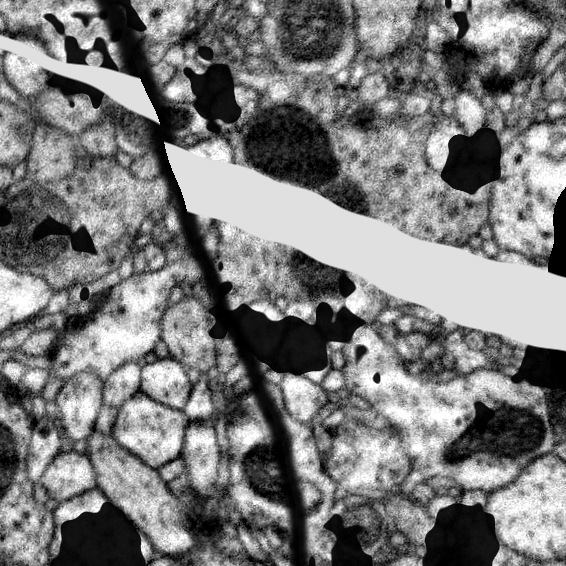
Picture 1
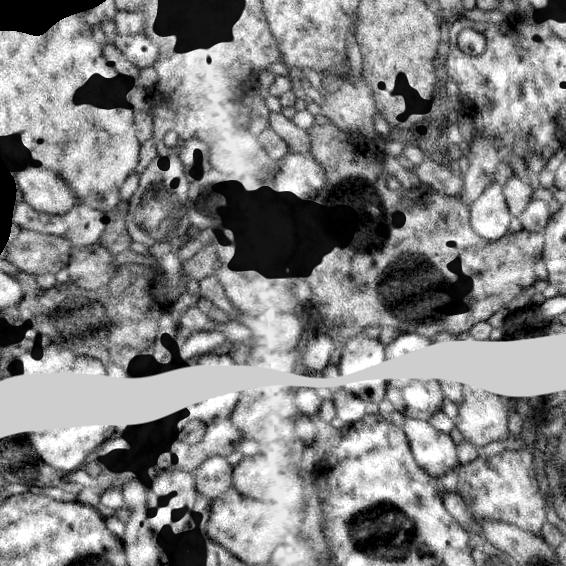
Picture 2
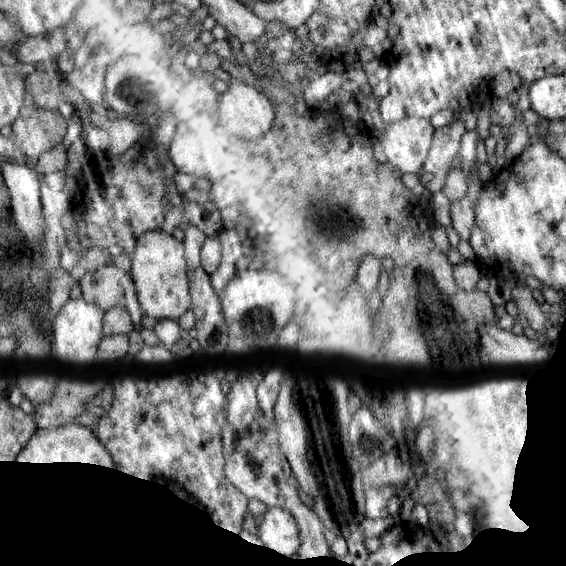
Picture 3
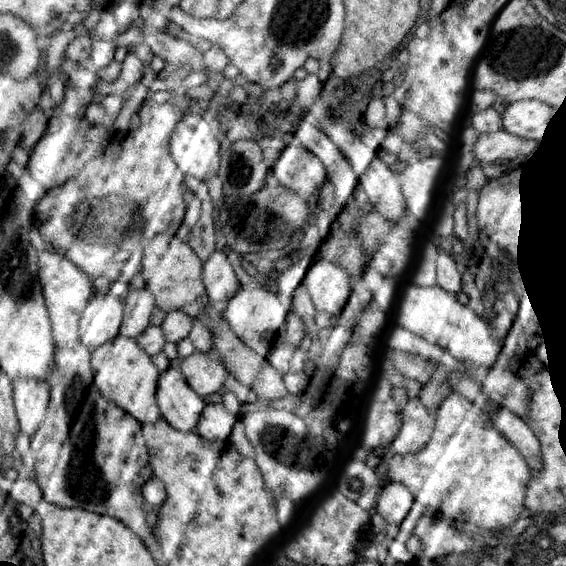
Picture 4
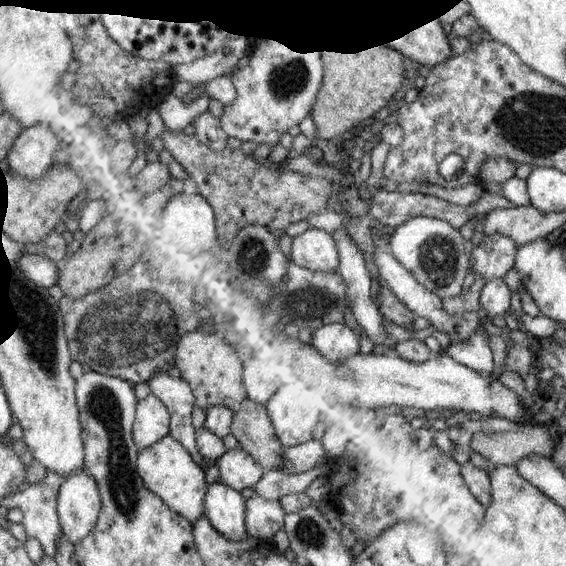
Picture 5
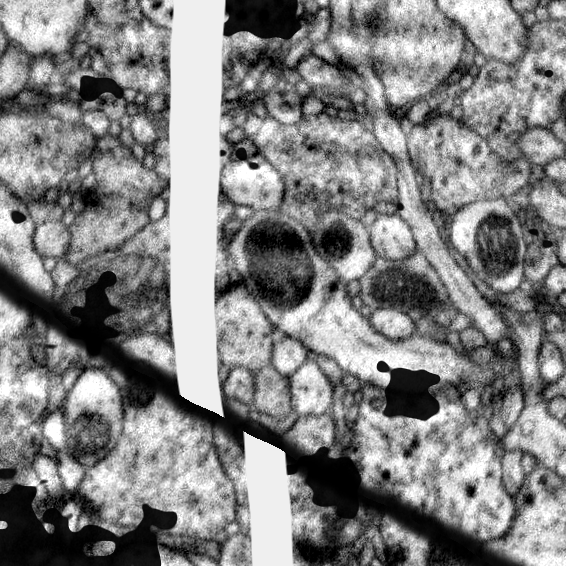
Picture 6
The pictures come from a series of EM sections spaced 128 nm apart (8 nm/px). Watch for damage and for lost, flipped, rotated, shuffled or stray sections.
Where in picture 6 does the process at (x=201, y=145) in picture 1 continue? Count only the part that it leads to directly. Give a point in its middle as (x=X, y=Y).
(x=251, y=181)

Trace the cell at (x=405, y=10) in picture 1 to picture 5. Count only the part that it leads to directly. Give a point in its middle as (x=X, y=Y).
(x=361, y=76)

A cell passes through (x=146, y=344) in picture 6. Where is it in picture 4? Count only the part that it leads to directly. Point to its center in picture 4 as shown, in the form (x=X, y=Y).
(x=140, y=302)

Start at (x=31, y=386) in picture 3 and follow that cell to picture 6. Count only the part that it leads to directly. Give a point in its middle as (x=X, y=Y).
(x=93, y=409)

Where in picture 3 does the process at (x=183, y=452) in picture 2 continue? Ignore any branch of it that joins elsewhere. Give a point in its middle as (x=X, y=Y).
(x=109, y=287)

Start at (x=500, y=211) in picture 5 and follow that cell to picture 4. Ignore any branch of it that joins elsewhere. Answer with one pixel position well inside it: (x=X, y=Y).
(x=490, y=147)

